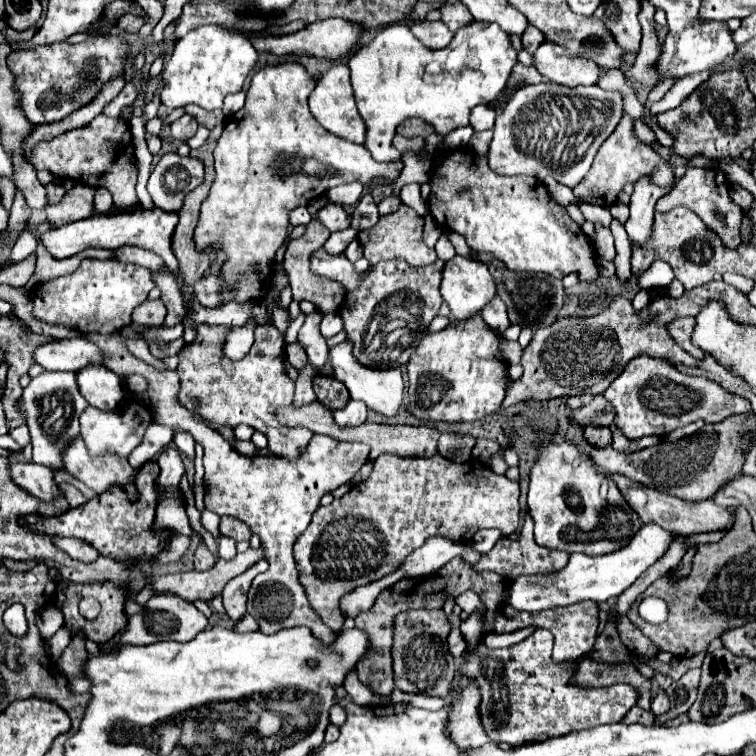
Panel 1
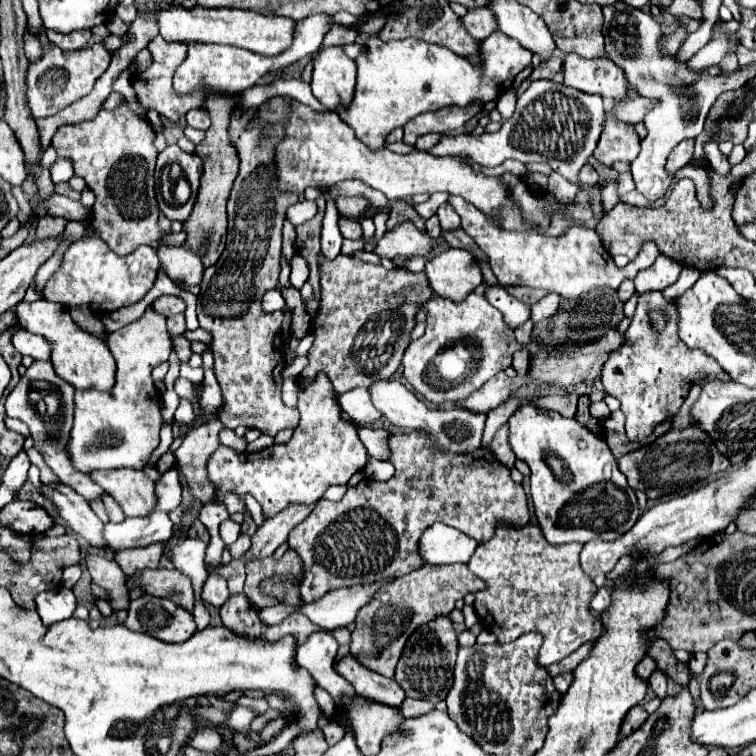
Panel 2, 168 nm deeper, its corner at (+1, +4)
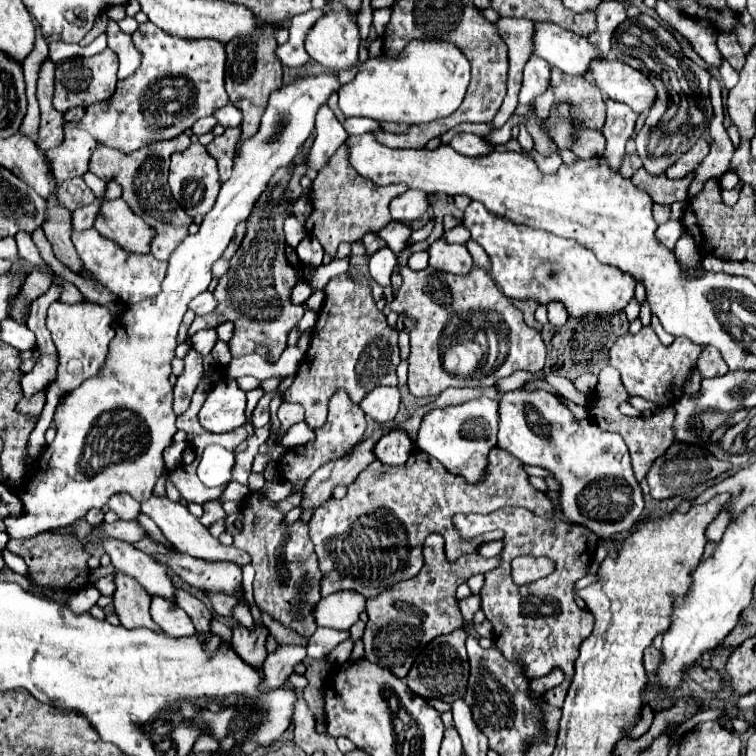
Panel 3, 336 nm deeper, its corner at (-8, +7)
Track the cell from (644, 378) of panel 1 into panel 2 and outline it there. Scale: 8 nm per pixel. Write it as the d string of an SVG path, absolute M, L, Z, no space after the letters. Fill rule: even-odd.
M647 292L639 296L635 316L631 318L631 324L625 332L625 342L615 352L611 352L601 372L603 390L621 402L621 410L627 418L625 430L629 440L645 440L659 422L677 414L693 384L703 386L709 380L729 380L729 376L703 350L691 350L681 342L677 336L677 306L669 304L661 292ZM651 310L665 310L669 316L661 334L651 328Z

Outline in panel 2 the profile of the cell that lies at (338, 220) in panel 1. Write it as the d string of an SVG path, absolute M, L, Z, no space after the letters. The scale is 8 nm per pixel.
M339 218L339 228L341 228L341 234L343 234L343 238L359 240L359 238L363 236L363 232L361 232L361 224L359 224L359 222L353 222L353 220Z

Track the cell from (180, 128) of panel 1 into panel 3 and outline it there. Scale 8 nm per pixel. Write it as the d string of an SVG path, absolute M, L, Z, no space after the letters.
M230 103L224 105L224 107L220 107L220 109L216 109L212 115L216 117L216 121L218 121L224 129L228 129L228 127L238 127L240 121L242 121L240 111L238 111L234 105L230 105Z

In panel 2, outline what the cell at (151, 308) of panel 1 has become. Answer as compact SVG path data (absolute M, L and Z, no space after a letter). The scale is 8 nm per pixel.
M161 296L153 302L153 308L159 312L159 314L165 314L165 316L171 316L171 314L179 314L179 312L185 312L185 302L177 296Z

